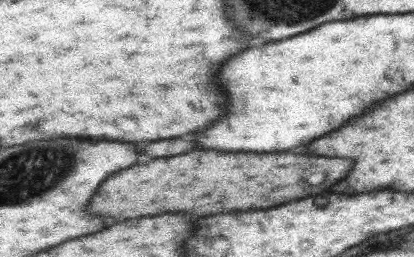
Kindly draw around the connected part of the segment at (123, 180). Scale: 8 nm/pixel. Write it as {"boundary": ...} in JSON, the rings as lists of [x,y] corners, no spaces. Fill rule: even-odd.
{"boundary":[[[194,150],[190,154],[158,158],[110,176],[92,198],[90,212],[104,212],[122,220],[166,212],[188,212],[194,216],[228,214],[232,210],[266,210],[294,200],[320,194],[344,180],[354,168],[350,158],[302,156],[290,152],[248,154]],[[272,182],[272,196],[270,196]]]}

